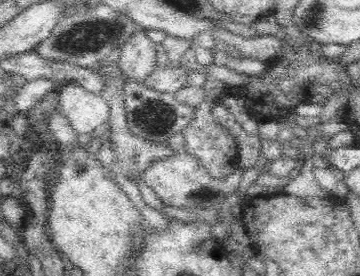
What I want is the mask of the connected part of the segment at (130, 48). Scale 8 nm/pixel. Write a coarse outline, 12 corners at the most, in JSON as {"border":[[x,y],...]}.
{"border":[[136,31],[114,66],[142,83],[157,66],[154,42]]}

